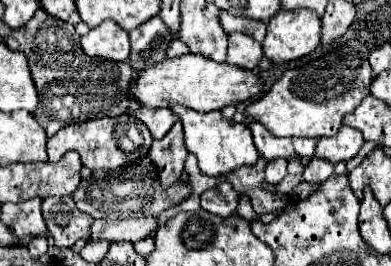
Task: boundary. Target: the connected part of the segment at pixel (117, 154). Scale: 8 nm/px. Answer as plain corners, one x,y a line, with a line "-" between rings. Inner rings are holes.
124,113
122,117
102,117
86,123
66,125
52,139
48,139
46,149
48,149
50,163
56,163
58,159
62,159
66,151
76,151
80,155
82,165
88,167
90,171
96,171
96,169
114,171
122,165
136,163
138,159
148,155
150,145
152,145
152,135
146,129
146,125
136,117

